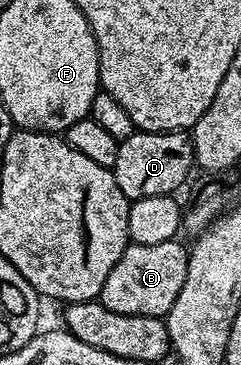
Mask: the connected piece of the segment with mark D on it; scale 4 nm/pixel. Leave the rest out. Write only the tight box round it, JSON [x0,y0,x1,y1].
[110,132,194,200]

